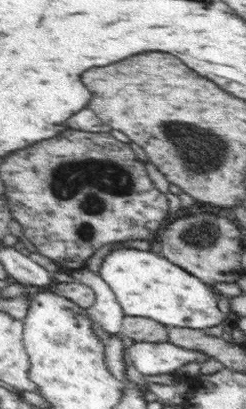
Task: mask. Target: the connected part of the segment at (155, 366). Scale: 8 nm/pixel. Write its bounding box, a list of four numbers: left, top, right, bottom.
[128,342,210,376]

